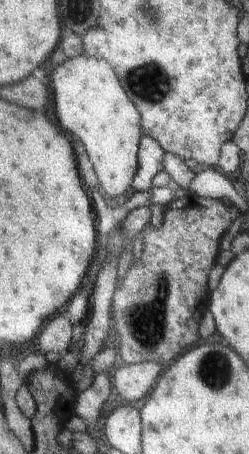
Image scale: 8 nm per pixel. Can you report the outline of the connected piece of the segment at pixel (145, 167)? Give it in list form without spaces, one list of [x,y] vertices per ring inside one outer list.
[[[143,134],[138,158],[139,168],[133,181],[135,192],[146,192],[154,187],[152,184],[154,176],[158,172],[165,171],[163,163],[166,154],[162,146],[153,137]]]

